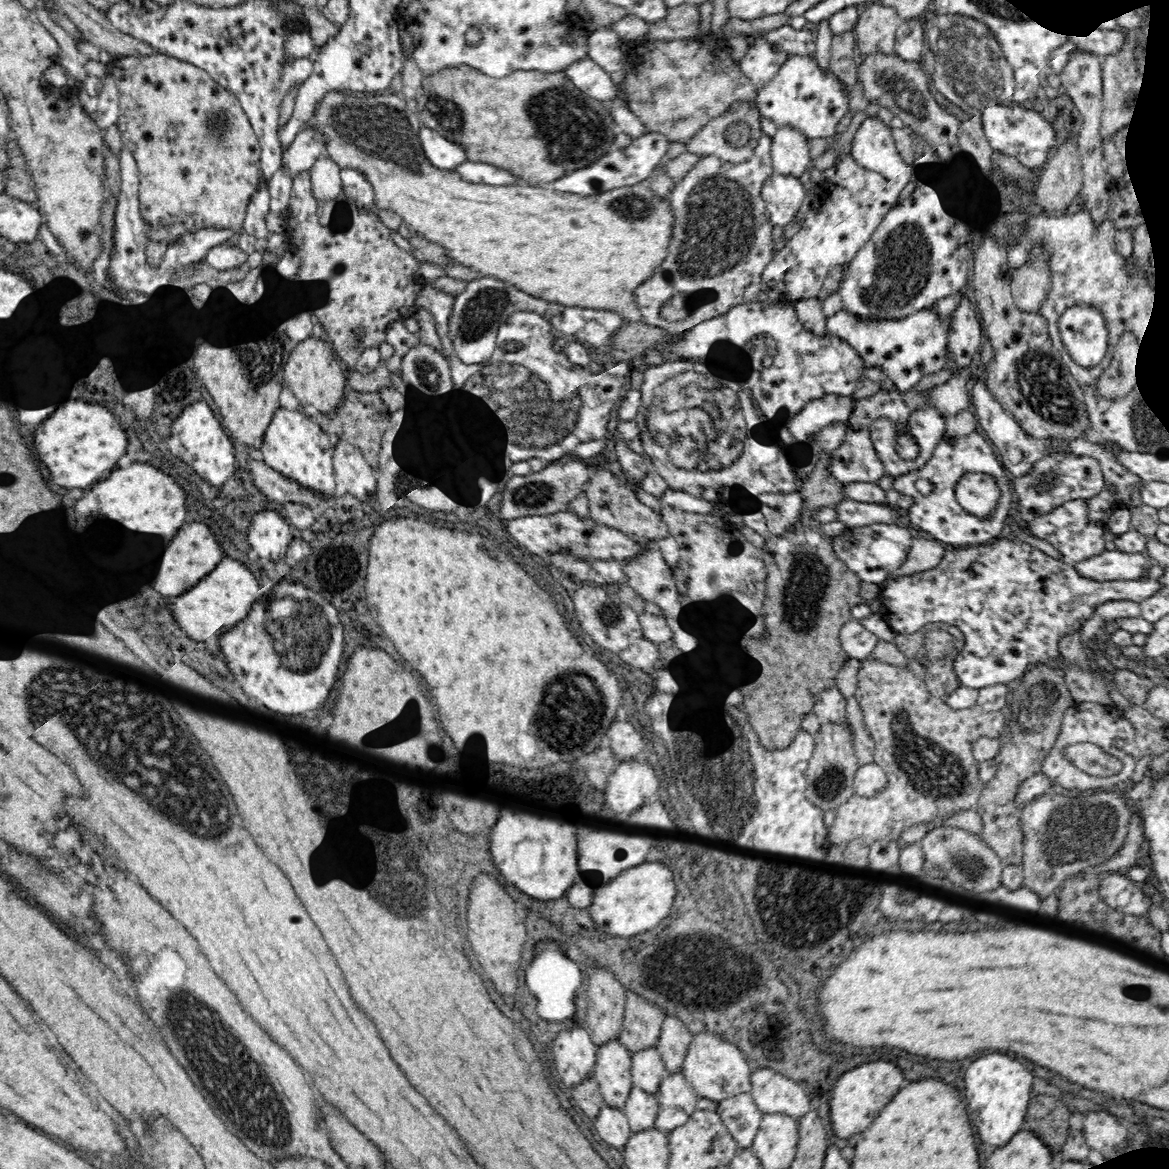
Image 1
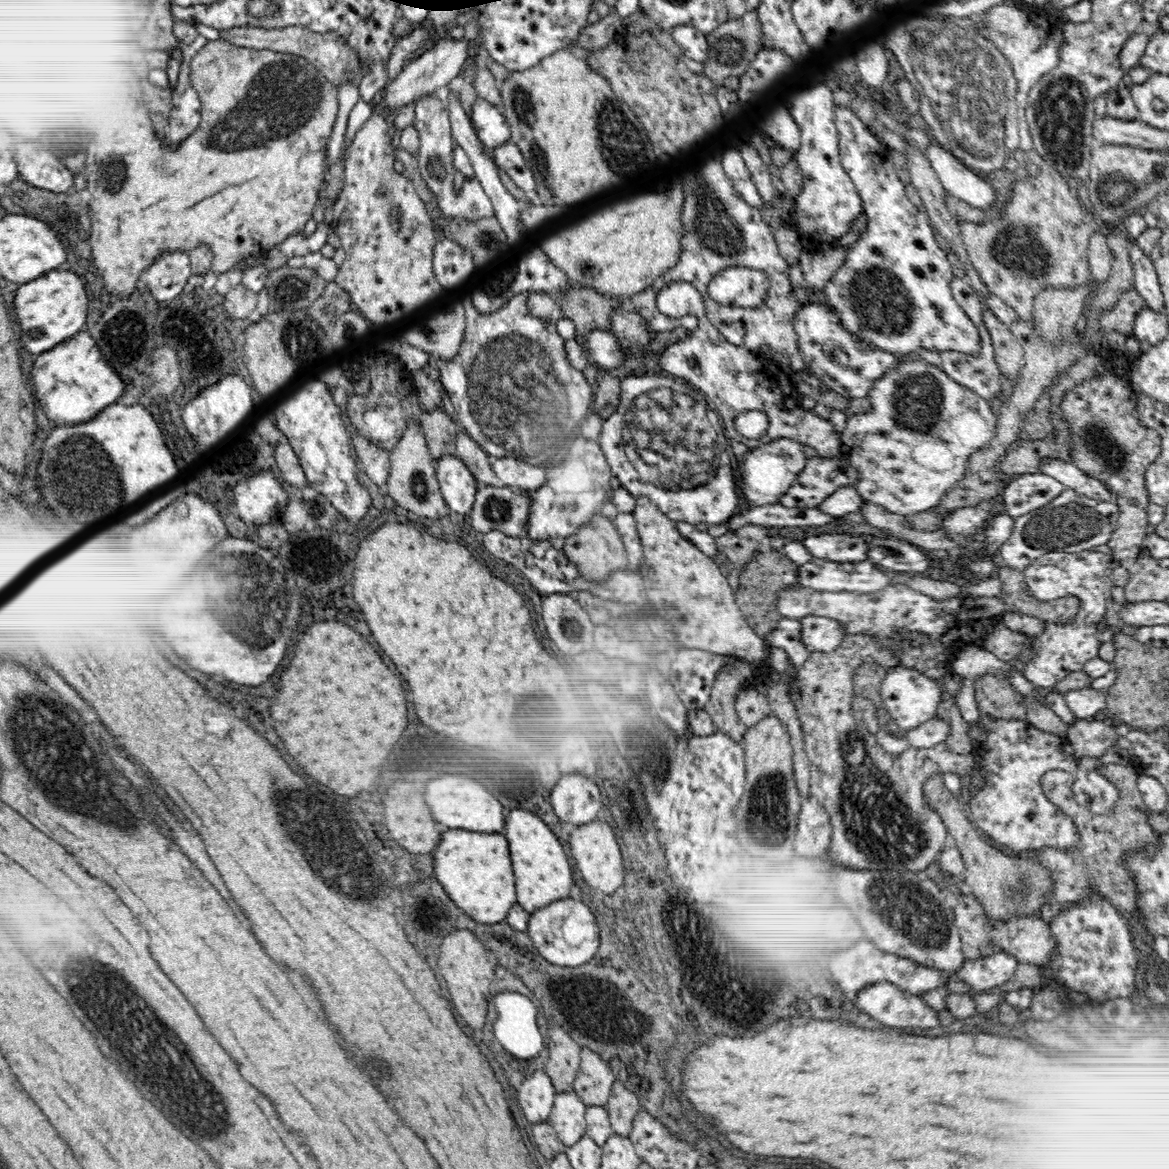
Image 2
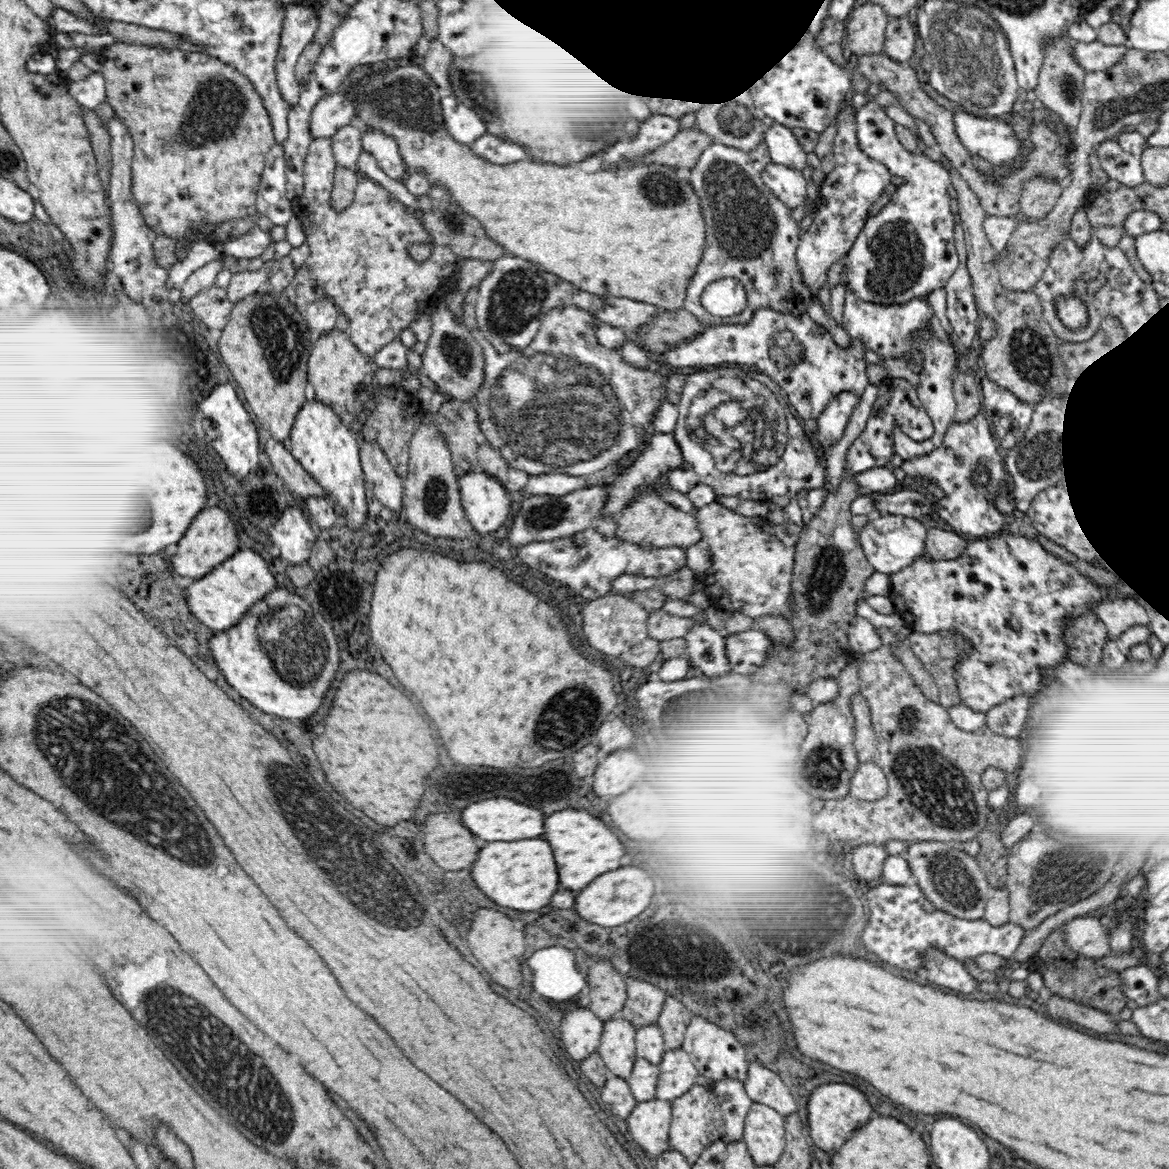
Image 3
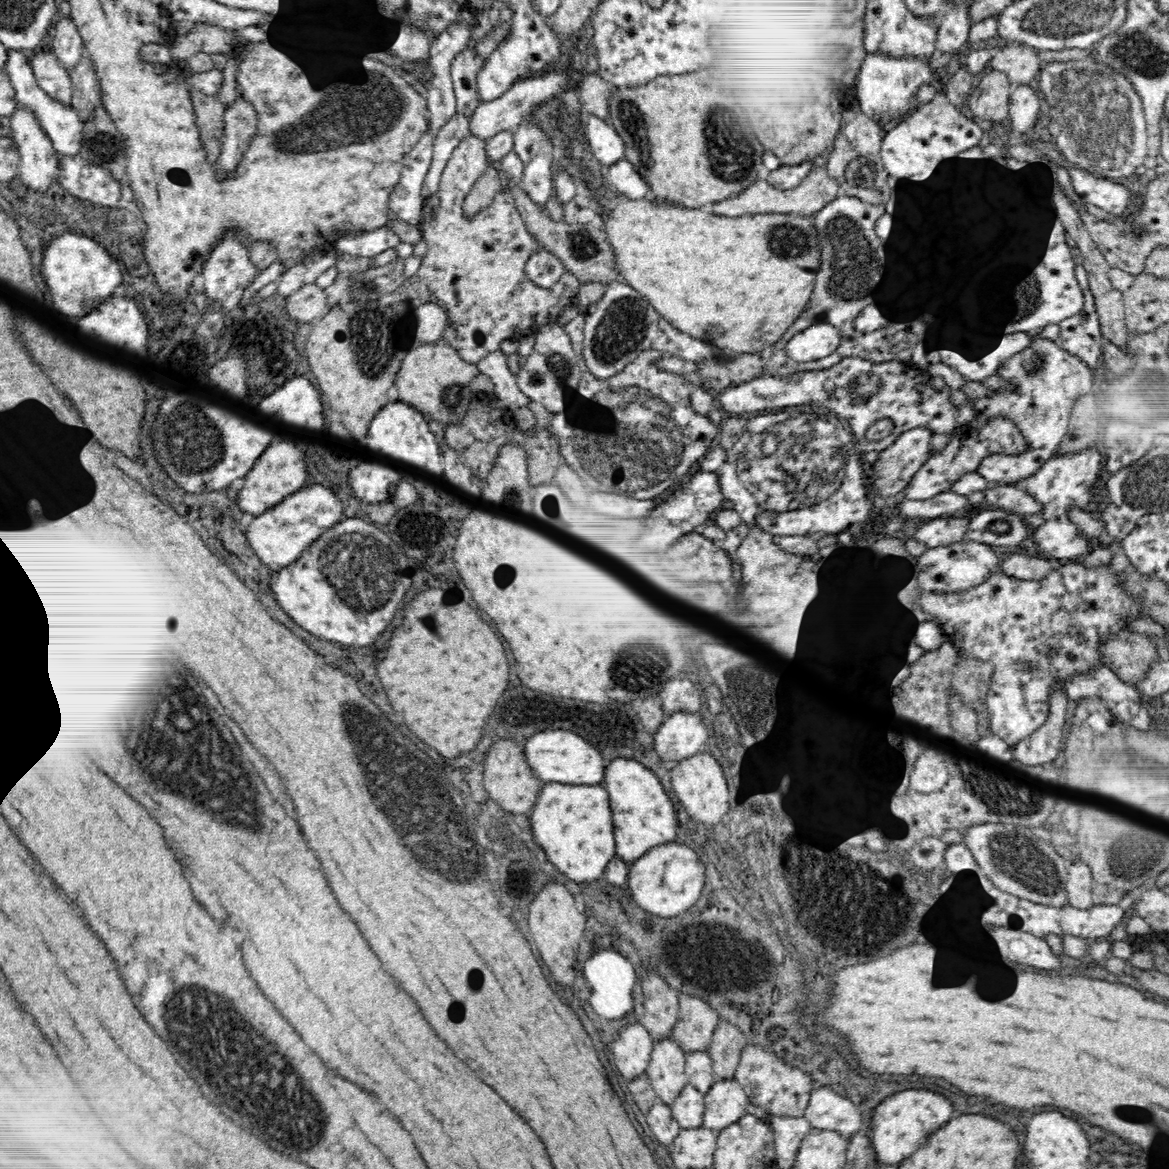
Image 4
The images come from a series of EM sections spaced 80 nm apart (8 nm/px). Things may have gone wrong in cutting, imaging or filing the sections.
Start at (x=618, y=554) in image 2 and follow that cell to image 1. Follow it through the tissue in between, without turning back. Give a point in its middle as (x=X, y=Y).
(x=613, y=503)

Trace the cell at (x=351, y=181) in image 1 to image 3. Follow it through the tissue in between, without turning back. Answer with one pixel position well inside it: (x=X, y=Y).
(x=386, y=150)

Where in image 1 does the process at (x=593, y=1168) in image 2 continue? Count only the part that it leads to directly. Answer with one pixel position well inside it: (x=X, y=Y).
(x=642, y=1110)

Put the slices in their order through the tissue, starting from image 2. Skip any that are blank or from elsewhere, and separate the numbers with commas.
2, 4, 3, 1

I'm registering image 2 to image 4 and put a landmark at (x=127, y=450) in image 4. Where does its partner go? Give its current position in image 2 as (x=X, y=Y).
(x=27, y=484)

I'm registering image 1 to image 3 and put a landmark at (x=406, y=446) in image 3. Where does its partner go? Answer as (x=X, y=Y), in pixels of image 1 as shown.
(x=380, y=450)

